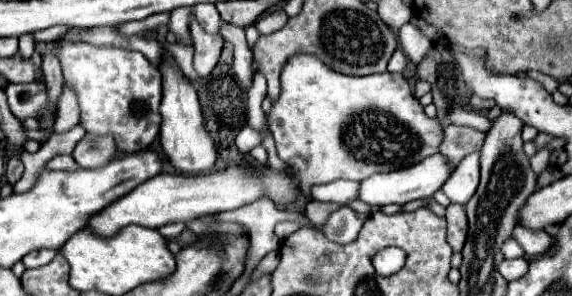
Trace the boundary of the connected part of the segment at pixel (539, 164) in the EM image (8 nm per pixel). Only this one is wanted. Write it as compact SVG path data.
M544 148L543 150L536 152L536 154L530 158L531 168L533 168L533 171L537 175L542 173L545 168L549 166L551 153L551 150Z

